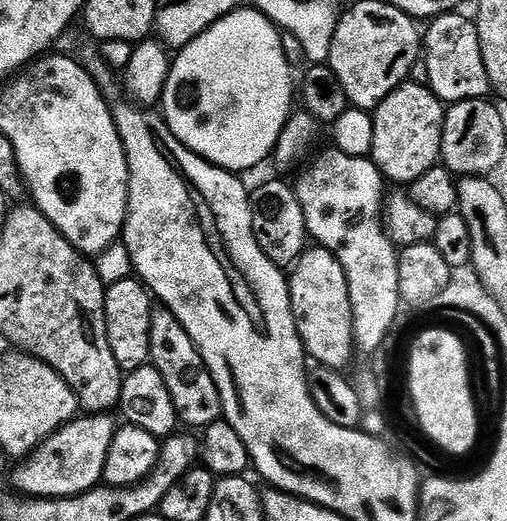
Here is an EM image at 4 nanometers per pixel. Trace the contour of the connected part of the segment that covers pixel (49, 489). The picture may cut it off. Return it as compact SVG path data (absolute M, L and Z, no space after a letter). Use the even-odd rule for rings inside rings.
M88 412L83 416L77 416L54 433L39 447L32 452L31 456L23 463L24 466L16 474L16 486L25 490L25 495L37 498L72 498L75 494L84 494L87 490L94 490L101 485L106 458L110 452L110 444L114 440L118 429L118 422L112 419L113 415L108 412Z

